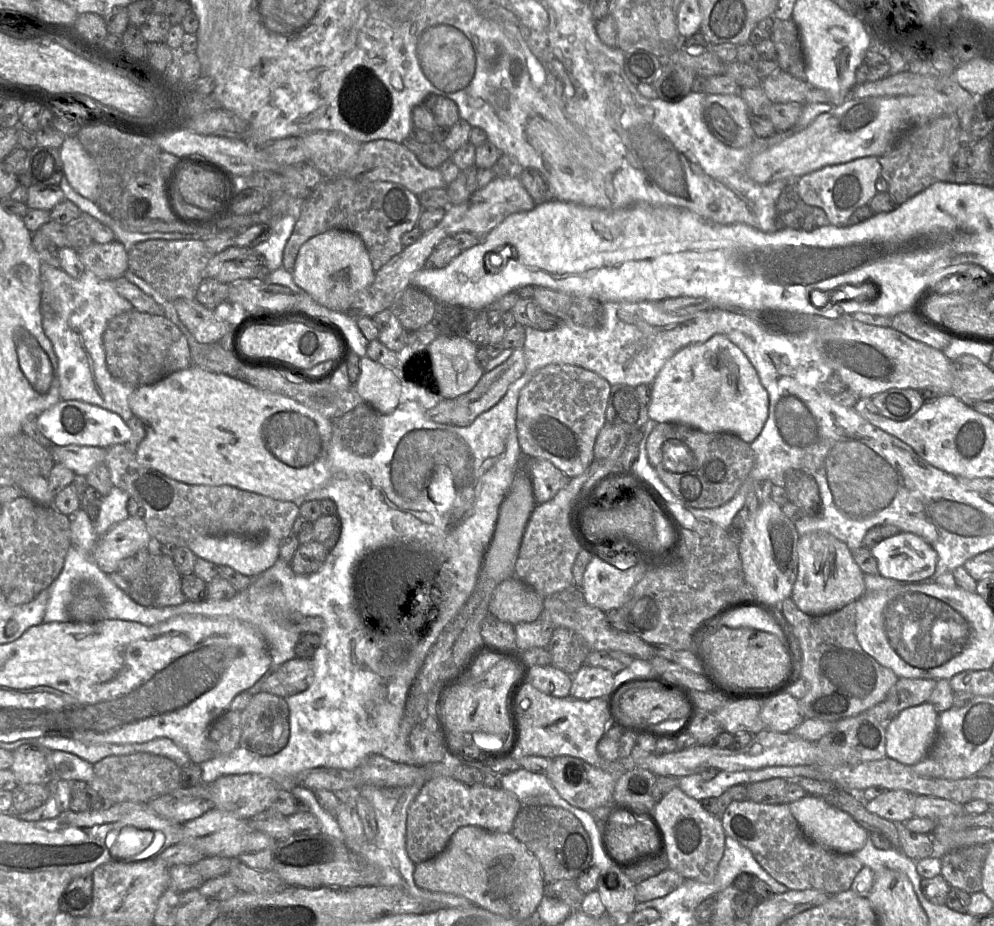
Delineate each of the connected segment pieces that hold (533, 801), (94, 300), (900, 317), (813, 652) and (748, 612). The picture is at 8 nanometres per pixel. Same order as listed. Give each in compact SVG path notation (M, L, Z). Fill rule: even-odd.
M523 768L501 777L500 787L516 795L522 806L556 805L570 811L570 805L558 793L548 777Z
M41 263L41 282L42 324L58 359L61 400L80 400L100 406L120 415L128 423L133 416L129 398L134 389L128 382L121 381L111 372L104 348L103 334L110 319L134 309L132 303L117 293L114 280L102 280L89 271L85 271L76 279L70 277L60 267Z
M909 311L893 316L890 327L940 351L944 350L951 342L951 338L946 334L933 328L921 316L914 316Z
M792 597L785 599L780 607L801 649L800 677L808 683L808 692L798 699L804 718L836 722L862 713L886 699L898 676L891 669L879 664L858 643L856 601L840 610L819 616L800 610Z
M745 607L718 618L721 626L729 628L748 627L774 634L785 645L788 640L773 617L756 607Z

